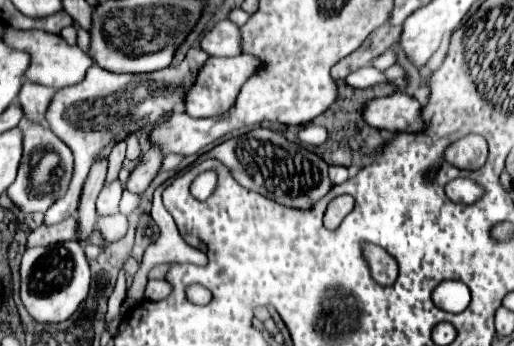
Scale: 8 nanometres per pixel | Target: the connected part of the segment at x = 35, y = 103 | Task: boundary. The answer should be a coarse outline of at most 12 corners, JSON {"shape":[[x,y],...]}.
{"shape":[[26,81],[18,101],[26,119],[48,127],[54,87]]}

